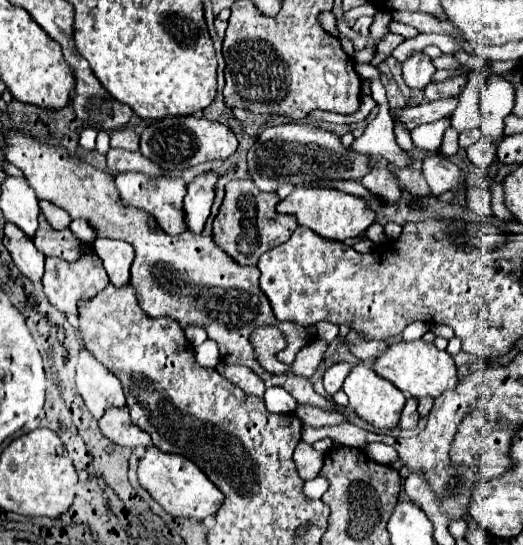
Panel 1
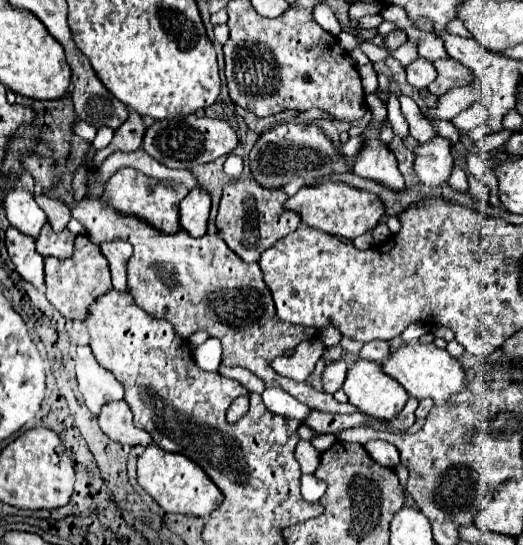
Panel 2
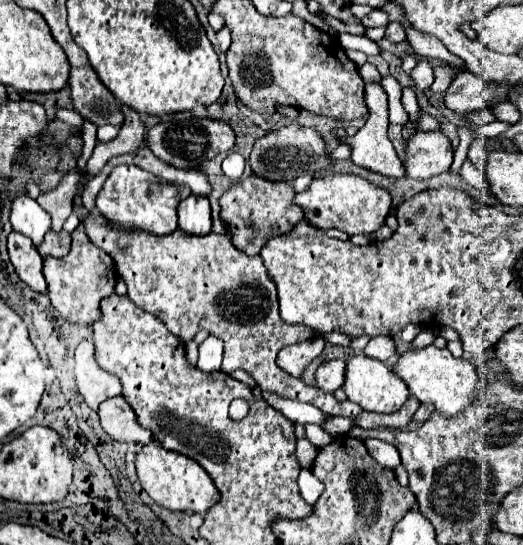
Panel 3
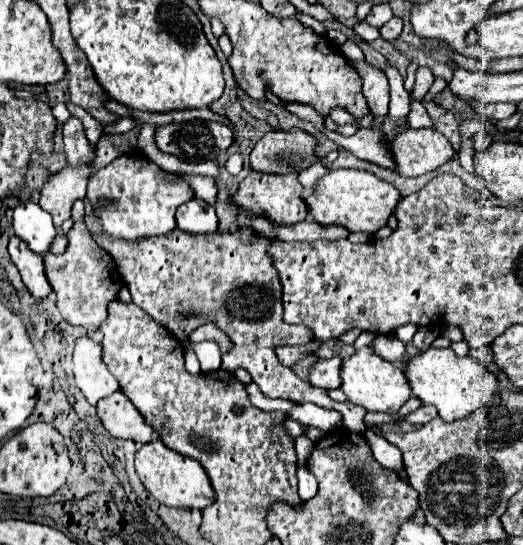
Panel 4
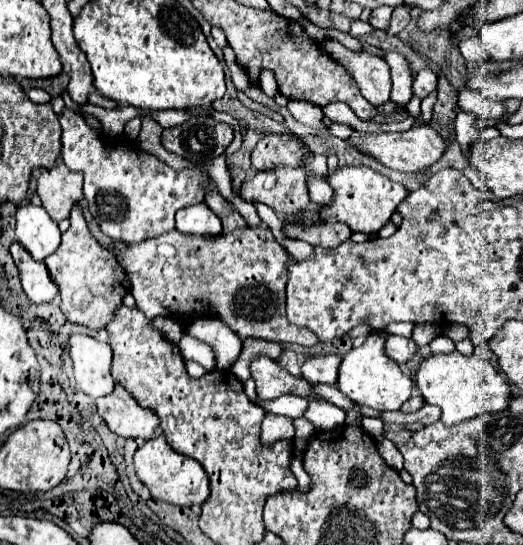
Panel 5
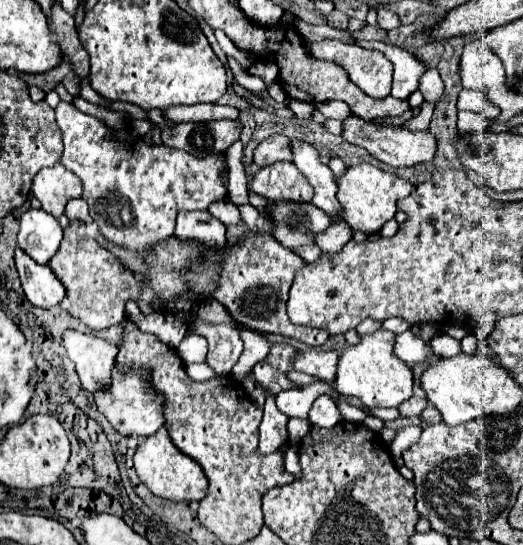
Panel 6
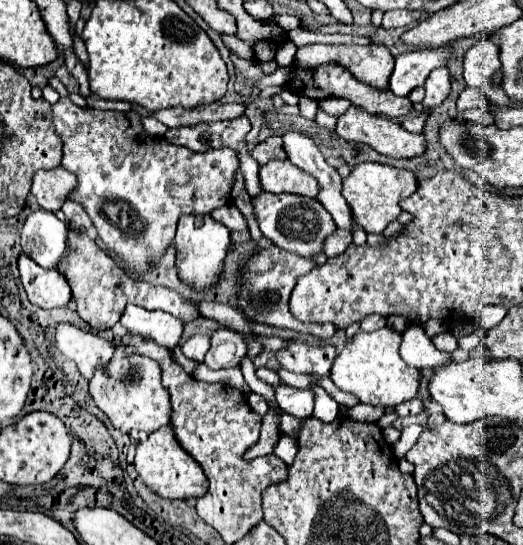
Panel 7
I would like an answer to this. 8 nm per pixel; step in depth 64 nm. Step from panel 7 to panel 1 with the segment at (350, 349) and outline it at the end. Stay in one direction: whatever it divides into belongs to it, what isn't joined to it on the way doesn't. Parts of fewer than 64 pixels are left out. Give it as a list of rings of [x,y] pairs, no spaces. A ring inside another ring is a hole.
[[[358,364],[352,368],[352,372],[348,374],[342,390],[348,394],[350,398],[350,408],[354,408],[354,412],[366,420],[368,424],[376,426],[376,428],[386,428],[386,430],[392,430],[398,426],[398,420],[400,420],[400,412],[404,408],[404,394],[388,380],[376,376],[376,372],[372,372],[370,366],[366,364]]]

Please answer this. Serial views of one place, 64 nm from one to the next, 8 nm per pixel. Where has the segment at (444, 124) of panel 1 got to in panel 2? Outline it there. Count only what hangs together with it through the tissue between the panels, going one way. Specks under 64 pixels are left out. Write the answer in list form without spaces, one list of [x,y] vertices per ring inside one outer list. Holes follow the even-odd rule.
[[[402,96],[402,98],[400,98],[400,106],[402,106],[402,114],[406,116],[406,120],[408,120],[408,124],[410,124],[410,136],[412,136],[418,144],[424,144],[424,142],[428,142],[428,140],[432,140],[432,138],[438,136],[438,132],[434,130],[432,122],[428,122],[428,120],[422,116],[418,104],[416,104],[412,98]]]

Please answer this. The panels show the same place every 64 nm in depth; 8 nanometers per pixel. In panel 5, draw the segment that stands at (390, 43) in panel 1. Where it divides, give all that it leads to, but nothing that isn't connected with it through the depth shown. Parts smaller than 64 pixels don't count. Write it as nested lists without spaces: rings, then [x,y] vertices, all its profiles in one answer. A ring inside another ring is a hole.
[[[396,6],[396,8],[394,8],[394,14],[392,14],[392,20],[390,20],[390,26],[388,26],[384,32],[386,32],[388,36],[396,36],[408,22],[410,22],[408,8],[406,8],[406,6]]]

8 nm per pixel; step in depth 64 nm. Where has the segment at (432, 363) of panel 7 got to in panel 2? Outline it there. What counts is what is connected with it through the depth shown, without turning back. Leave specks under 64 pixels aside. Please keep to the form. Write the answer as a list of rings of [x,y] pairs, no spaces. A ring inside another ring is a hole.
[[[372,340],[368,344],[364,344],[358,352],[358,356],[362,356],[364,360],[370,360],[370,362],[384,362],[390,354],[390,346],[388,342],[382,342],[382,340]]]

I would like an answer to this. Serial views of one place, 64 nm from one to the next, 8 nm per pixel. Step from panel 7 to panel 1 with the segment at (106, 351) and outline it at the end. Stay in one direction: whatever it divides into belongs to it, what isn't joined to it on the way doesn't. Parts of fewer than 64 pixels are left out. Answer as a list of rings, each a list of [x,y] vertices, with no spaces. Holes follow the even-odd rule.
[[[84,348],[80,350],[76,368],[76,390],[94,418],[102,418],[102,414],[112,406],[126,406],[120,380],[100,362],[96,362]]]

